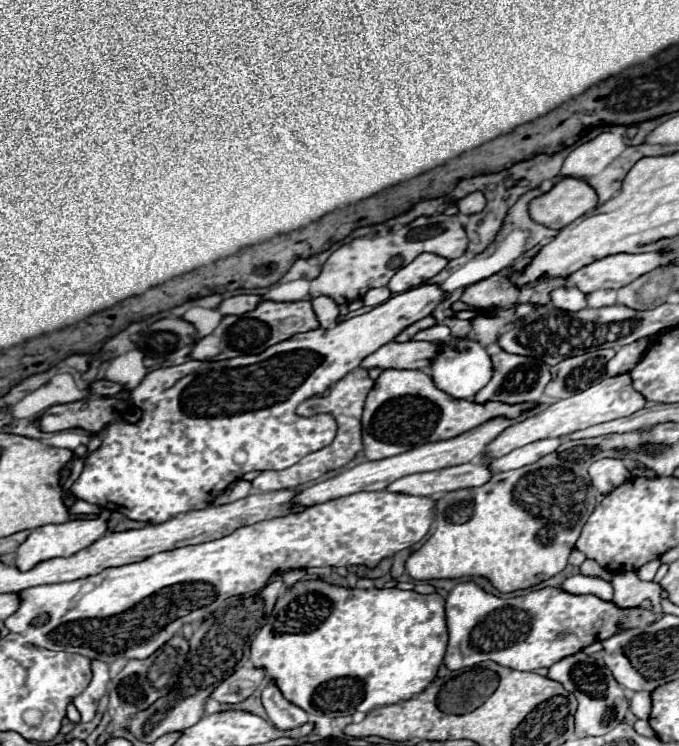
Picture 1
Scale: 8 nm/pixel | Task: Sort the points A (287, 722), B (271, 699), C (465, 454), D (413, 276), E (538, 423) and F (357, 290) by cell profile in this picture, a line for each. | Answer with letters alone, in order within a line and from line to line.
A B
C
D
E
F

